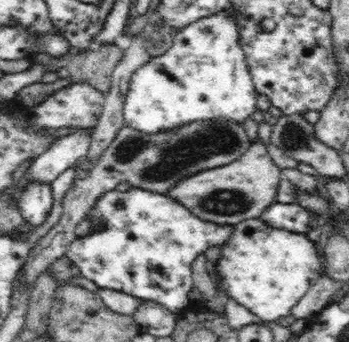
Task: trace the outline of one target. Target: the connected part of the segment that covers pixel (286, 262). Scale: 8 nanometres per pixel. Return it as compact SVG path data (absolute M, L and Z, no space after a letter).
M259 217L240 221L215 263L219 275L217 289L256 313L264 323L275 322L279 317L290 315L290 309L321 278L322 264L316 246L307 234L270 227Z

